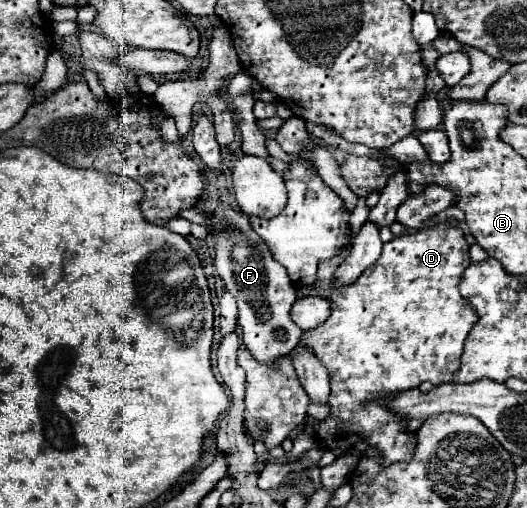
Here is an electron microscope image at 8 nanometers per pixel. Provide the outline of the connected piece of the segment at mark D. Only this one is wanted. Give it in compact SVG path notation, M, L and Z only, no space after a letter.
M440 223L432 229L420 229L414 235L398 235L390 243L384 243L380 259L368 273L360 275L354 285L332 293L330 319L302 333L302 341L314 349L314 353L330 371L330 415L320 421L316 431L316 445L320 449L332 451L336 457L340 457L358 441L366 441L380 451L384 459L382 467L388 467L396 461L410 461L414 457L416 437L412 431L408 431L408 419L388 407L366 407L366 403L394 397L400 391L416 389L424 381L430 381L432 385L454 383L454 373L460 369L464 339L478 321L476 311L468 305L458 289L464 269L470 265L468 251L470 245L464 233L448 223Z

